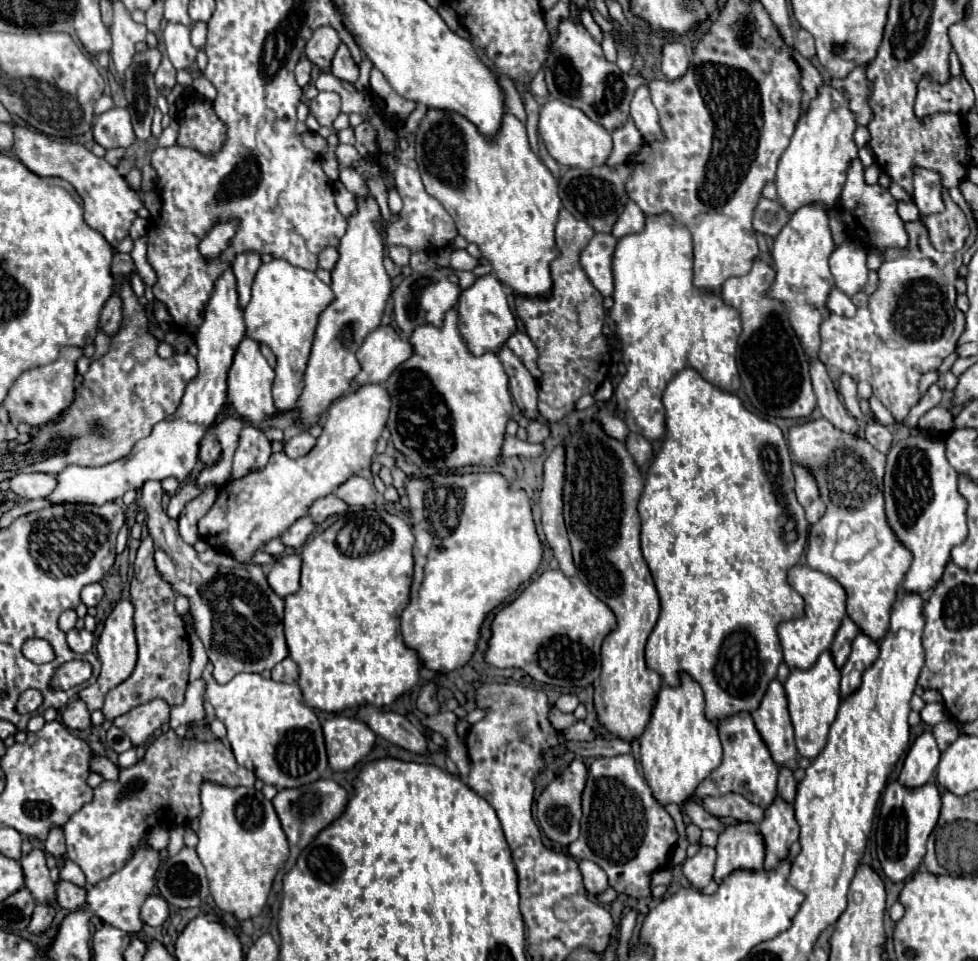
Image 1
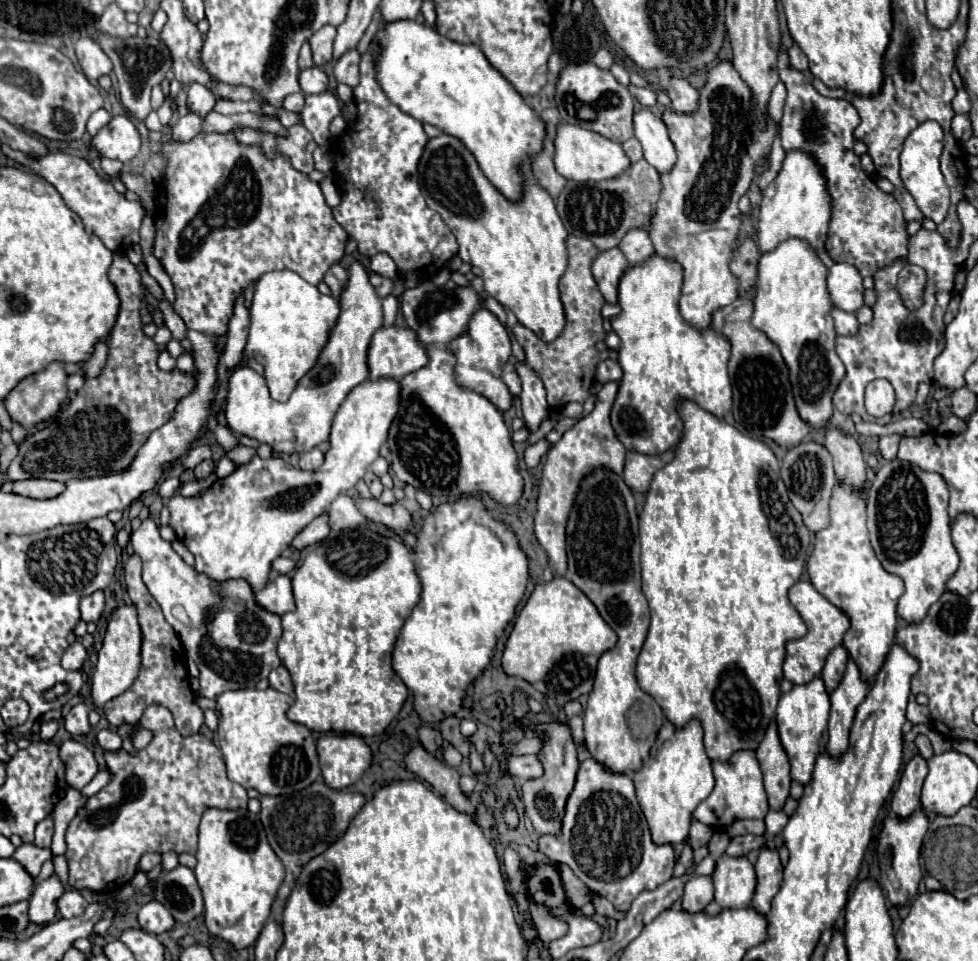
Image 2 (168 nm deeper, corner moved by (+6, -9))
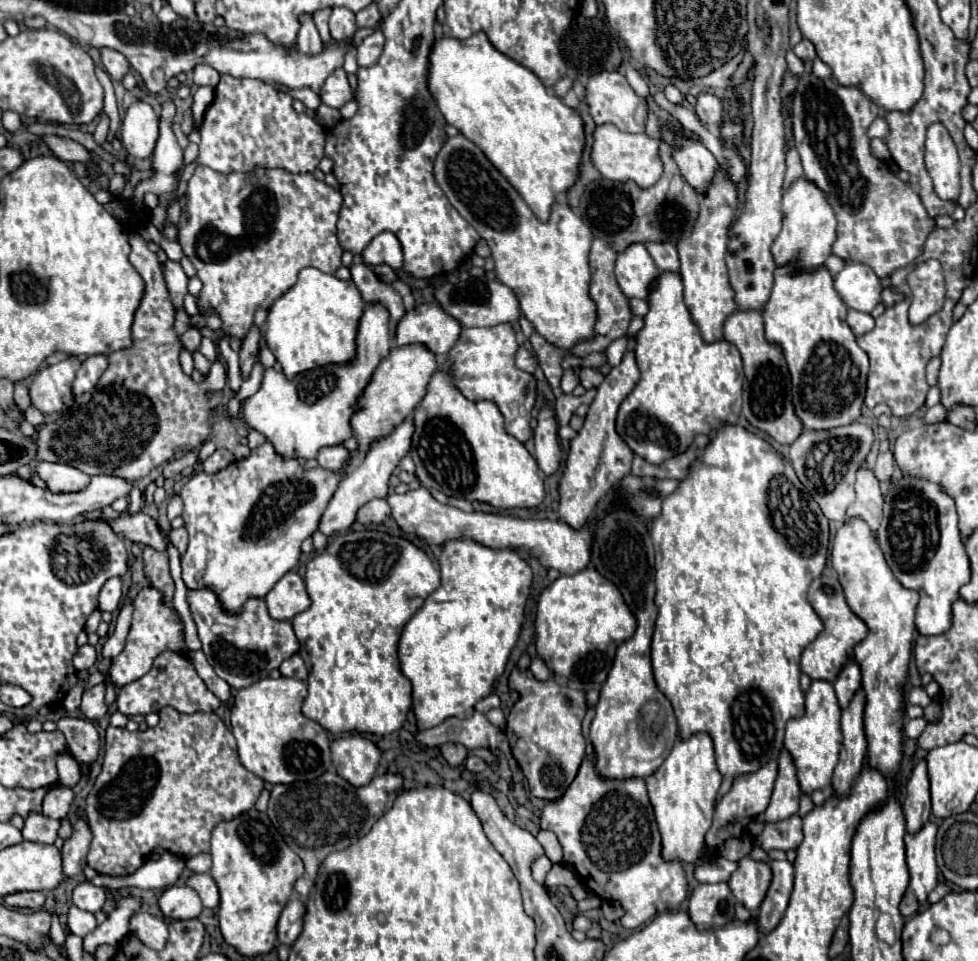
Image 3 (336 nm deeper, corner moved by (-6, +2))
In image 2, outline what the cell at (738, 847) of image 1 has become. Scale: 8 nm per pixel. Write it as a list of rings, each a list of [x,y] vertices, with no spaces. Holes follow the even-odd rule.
[[[722,854],[716,862],[712,880],[714,900],[722,908],[744,908],[750,904],[756,888],[756,874],[746,856],[732,858]]]

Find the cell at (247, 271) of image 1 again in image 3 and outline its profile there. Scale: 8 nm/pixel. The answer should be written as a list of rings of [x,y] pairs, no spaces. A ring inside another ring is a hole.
[[[252,327],[250,333],[242,341],[242,351],[240,351],[240,373],[242,379],[248,379],[252,365],[258,361],[258,341],[260,341],[260,329]]]

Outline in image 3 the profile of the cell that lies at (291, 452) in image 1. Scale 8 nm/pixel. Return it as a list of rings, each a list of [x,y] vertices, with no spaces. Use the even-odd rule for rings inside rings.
[[[344,445],[324,447],[324,449],[320,449],[320,455],[318,455],[320,467],[328,469],[328,471],[342,471],[348,461],[350,461],[350,453]]]

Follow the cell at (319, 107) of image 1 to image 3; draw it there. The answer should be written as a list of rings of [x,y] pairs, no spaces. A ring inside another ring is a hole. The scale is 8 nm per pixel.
[[[338,67],[322,85],[322,91],[320,91],[320,97],[322,97],[322,103],[330,105],[330,107],[342,107],[344,103],[348,103],[352,99],[352,89],[348,85],[348,79],[346,79],[346,71],[342,67]]]

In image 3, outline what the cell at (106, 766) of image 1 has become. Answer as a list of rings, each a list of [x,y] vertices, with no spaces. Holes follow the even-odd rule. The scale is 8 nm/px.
[[[62,717],[58,721],[58,729],[68,739],[70,755],[78,763],[92,765],[98,757],[100,749],[100,735],[96,727],[88,719],[76,719],[76,717]]]

